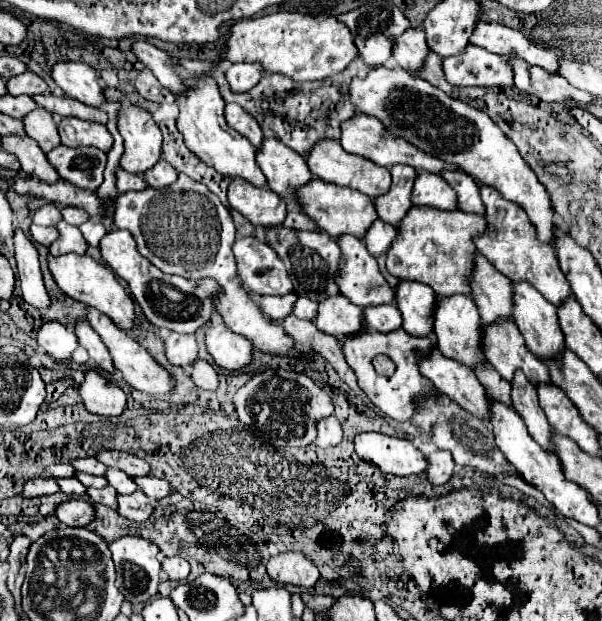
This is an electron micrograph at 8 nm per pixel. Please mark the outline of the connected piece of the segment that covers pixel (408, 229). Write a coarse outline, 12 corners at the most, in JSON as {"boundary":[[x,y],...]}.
{"boundary":[[415,207],[387,251],[387,271],[463,293],[485,217]]}

